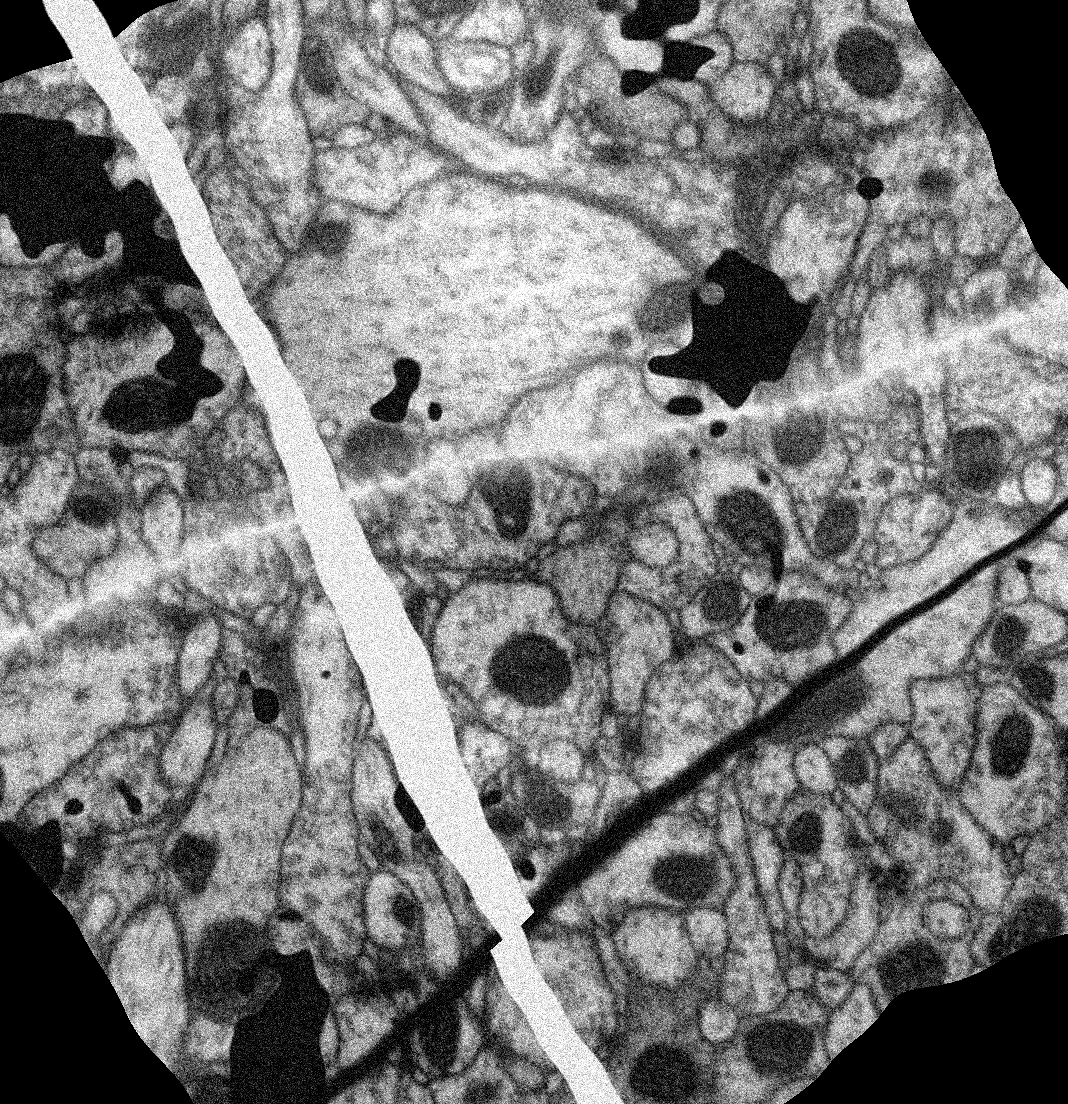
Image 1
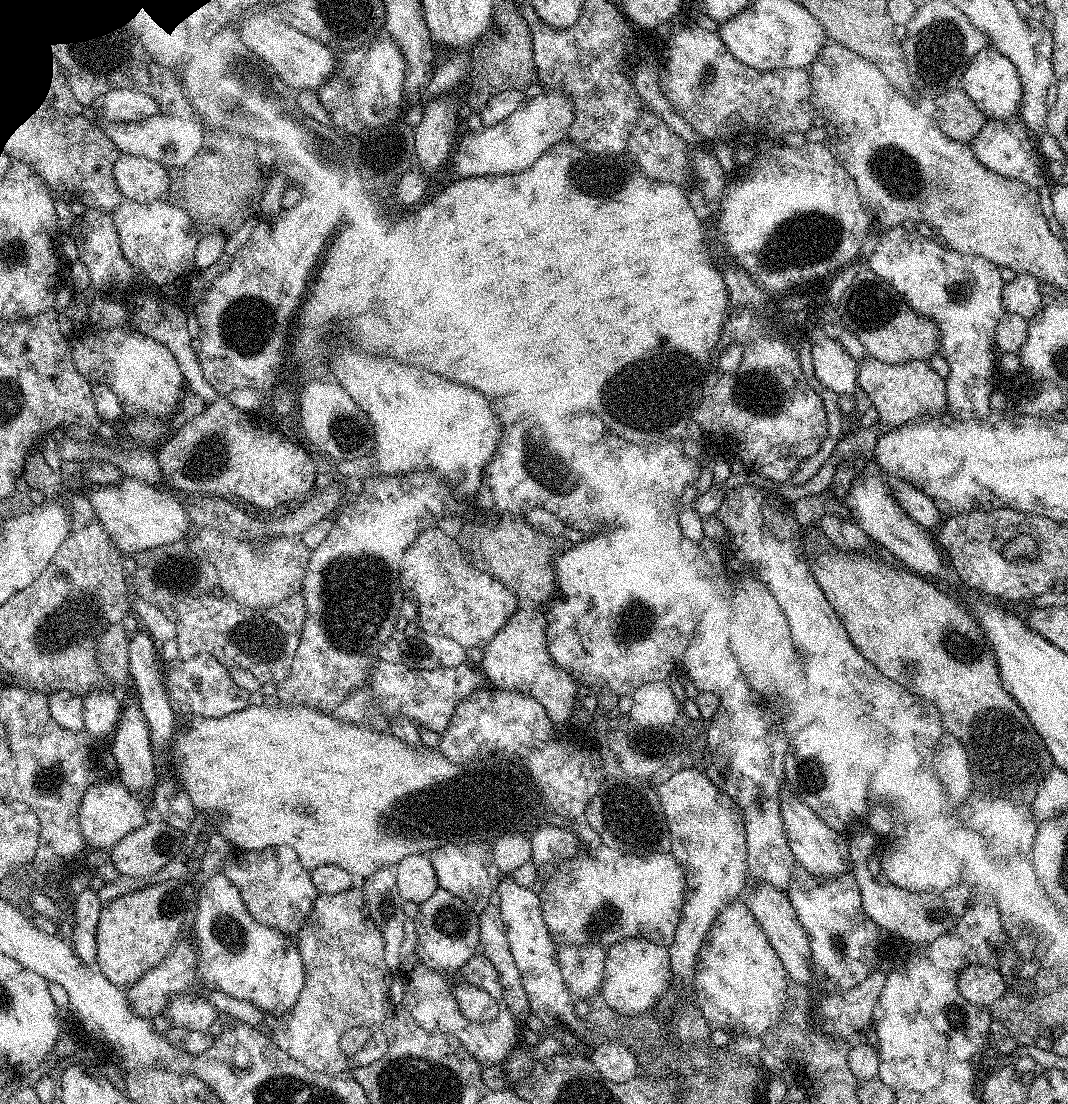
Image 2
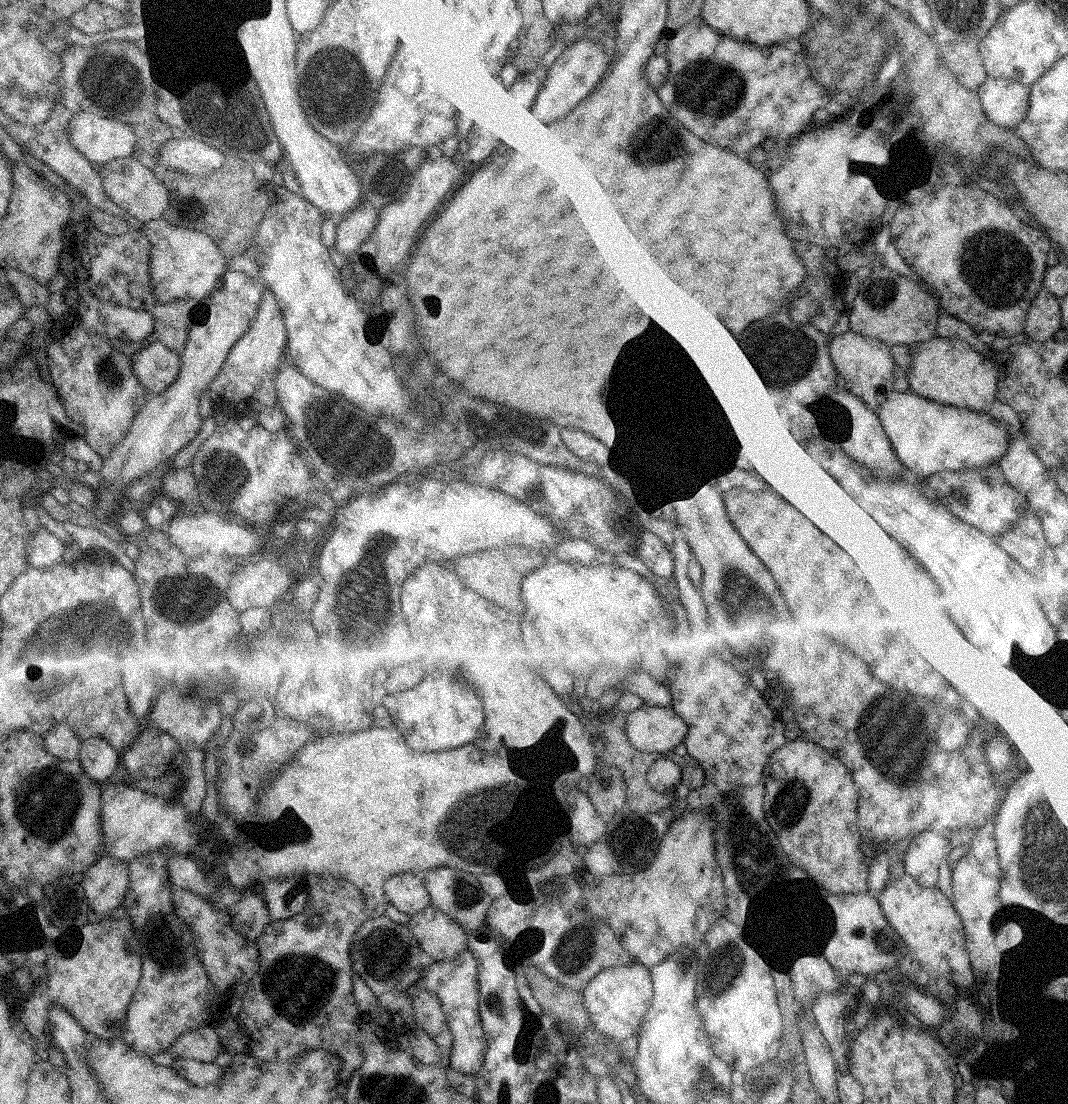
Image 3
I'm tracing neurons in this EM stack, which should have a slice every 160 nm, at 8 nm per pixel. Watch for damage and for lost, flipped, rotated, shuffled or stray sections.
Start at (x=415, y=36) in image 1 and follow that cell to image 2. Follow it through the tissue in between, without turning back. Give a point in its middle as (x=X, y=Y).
(x=404, y=24)

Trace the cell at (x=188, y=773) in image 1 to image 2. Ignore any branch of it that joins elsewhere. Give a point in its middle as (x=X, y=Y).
(x=868, y=503)

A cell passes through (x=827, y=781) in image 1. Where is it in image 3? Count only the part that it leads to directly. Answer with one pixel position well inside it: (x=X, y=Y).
(x=405, y=891)

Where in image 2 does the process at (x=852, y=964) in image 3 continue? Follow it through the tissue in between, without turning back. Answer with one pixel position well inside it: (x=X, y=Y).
(x=910, y=917)

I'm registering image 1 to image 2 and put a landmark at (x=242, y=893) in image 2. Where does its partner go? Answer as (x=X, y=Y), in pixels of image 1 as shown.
(x=975, y=703)

